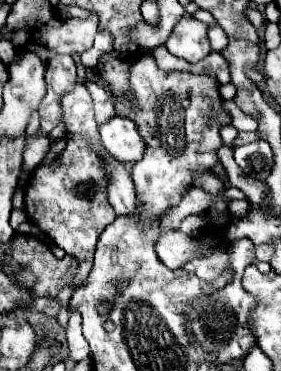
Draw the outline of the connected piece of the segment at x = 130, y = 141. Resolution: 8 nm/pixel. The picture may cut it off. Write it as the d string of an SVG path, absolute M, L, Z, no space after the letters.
M112 117L112 121L104 123L100 127L100 139L104 149L122 163L136 163L146 151L146 143L136 123L126 117Z

